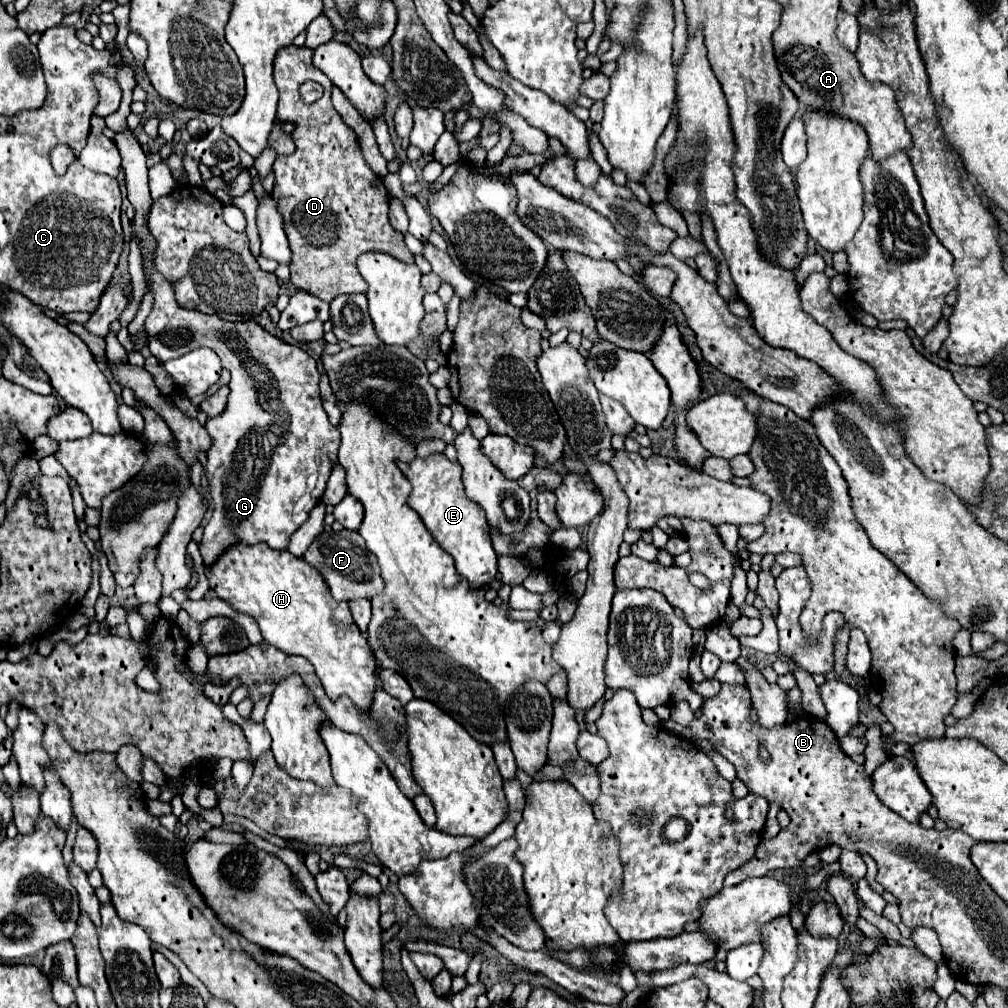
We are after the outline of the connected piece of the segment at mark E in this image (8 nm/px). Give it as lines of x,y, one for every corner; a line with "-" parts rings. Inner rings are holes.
430,454
426,458
414,458
408,464
398,460
398,468
404,472
404,476
410,480
414,488
408,506
418,512
436,544
454,558
456,570
472,584
472,588
478,588
480,584
488,584
490,580
494,580
498,572
498,558
492,548
488,520
482,508
478,508
474,502
466,498
460,480
462,466
458,462
450,462
444,454

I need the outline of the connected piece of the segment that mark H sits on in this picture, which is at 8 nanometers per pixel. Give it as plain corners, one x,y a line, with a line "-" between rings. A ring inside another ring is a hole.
238,542
226,548
212,566
204,568
216,596
236,612
254,618
268,644
312,662
328,698
336,700
340,694
348,694
362,710
368,708
378,680
374,654
362,632
358,632
348,604
332,598
326,580
314,566
286,550
272,550
264,542

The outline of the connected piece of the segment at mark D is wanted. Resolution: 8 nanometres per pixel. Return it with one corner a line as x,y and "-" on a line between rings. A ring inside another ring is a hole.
288,46
288,48
278,50
274,58
274,82
280,90
278,118
284,122
296,122
296,130
292,132
296,152
290,156
276,156
276,162
272,166
276,174
272,196
278,202
278,210
284,218
284,230
286,230
290,252
292,252
292,262
290,262
292,284
298,290
304,290
304,292
310,292
322,298
324,302
332,302
340,294
368,290
366,280
360,276
356,268
356,258
360,254
370,252
370,250
380,250
380,252
388,252
396,256
402,262
414,262
414,256
412,252
408,252
402,234
390,226
390,220
388,220
390,196
384,188
384,180
376,176
370,170
370,166
364,162
356,134
342,122
340,114
334,110
330,102
332,84
324,76
324,72
312,64
312,52
314,50
308,46
302,46
302,48
-
306,80
314,80
322,84
324,88
324,96
312,106
304,104
298,96
298,86

